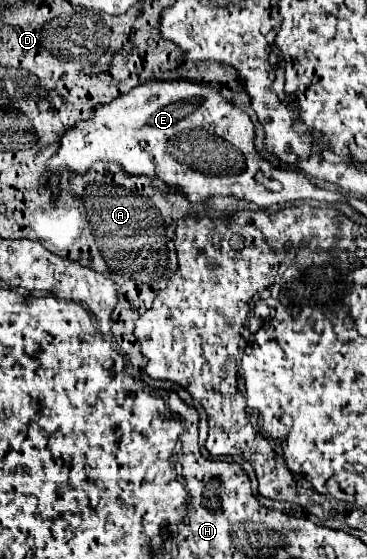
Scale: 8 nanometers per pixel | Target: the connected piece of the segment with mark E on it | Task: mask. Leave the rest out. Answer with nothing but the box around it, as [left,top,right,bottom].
[48,80,346,208]

